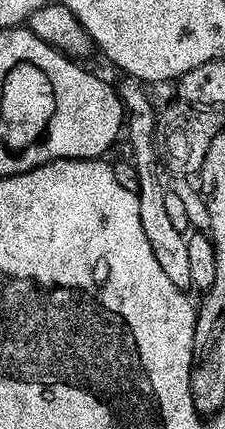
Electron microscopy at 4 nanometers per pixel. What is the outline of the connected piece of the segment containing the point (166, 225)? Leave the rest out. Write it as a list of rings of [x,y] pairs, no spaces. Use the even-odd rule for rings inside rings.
[[[124,79],[118,85],[120,101],[124,104],[126,114],[126,141],[132,148],[130,160],[138,173],[140,188],[140,210],[142,211],[142,231],[146,231],[146,239],[150,239],[150,247],[154,247],[154,259],[158,259],[162,271],[166,271],[170,283],[174,287],[188,291],[192,289],[190,279],[190,247],[189,238],[174,227],[170,214],[166,211],[166,189],[160,186],[160,173],[156,170],[156,153],[158,149],[158,109],[152,106],[148,93],[143,84],[135,79]]]

